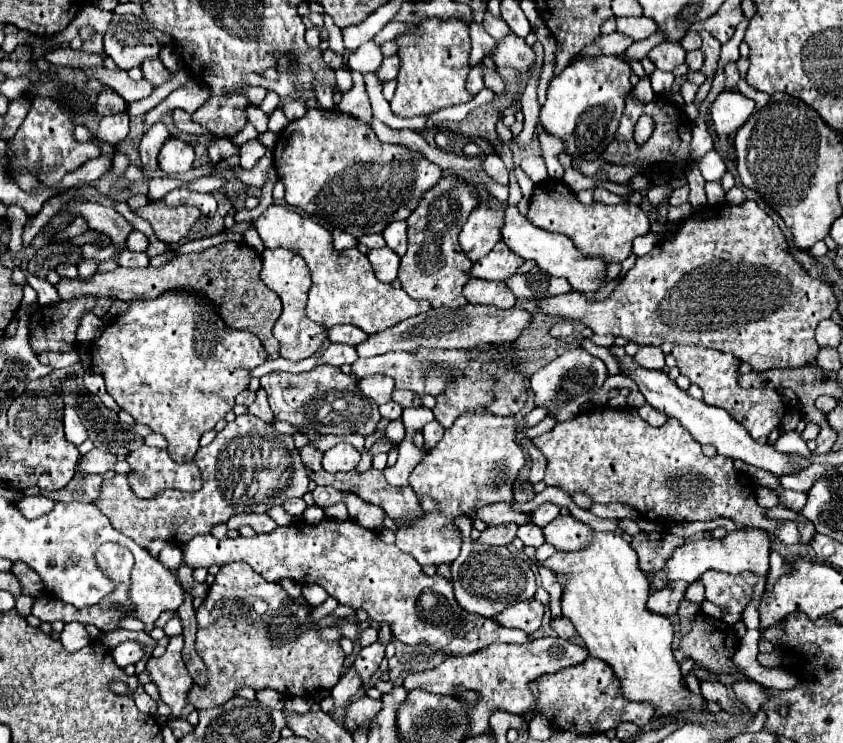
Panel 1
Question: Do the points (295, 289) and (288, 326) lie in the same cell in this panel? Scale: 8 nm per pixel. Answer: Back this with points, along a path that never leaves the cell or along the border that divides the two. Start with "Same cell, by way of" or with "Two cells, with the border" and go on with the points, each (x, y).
Same cell, by way of (291, 308)

